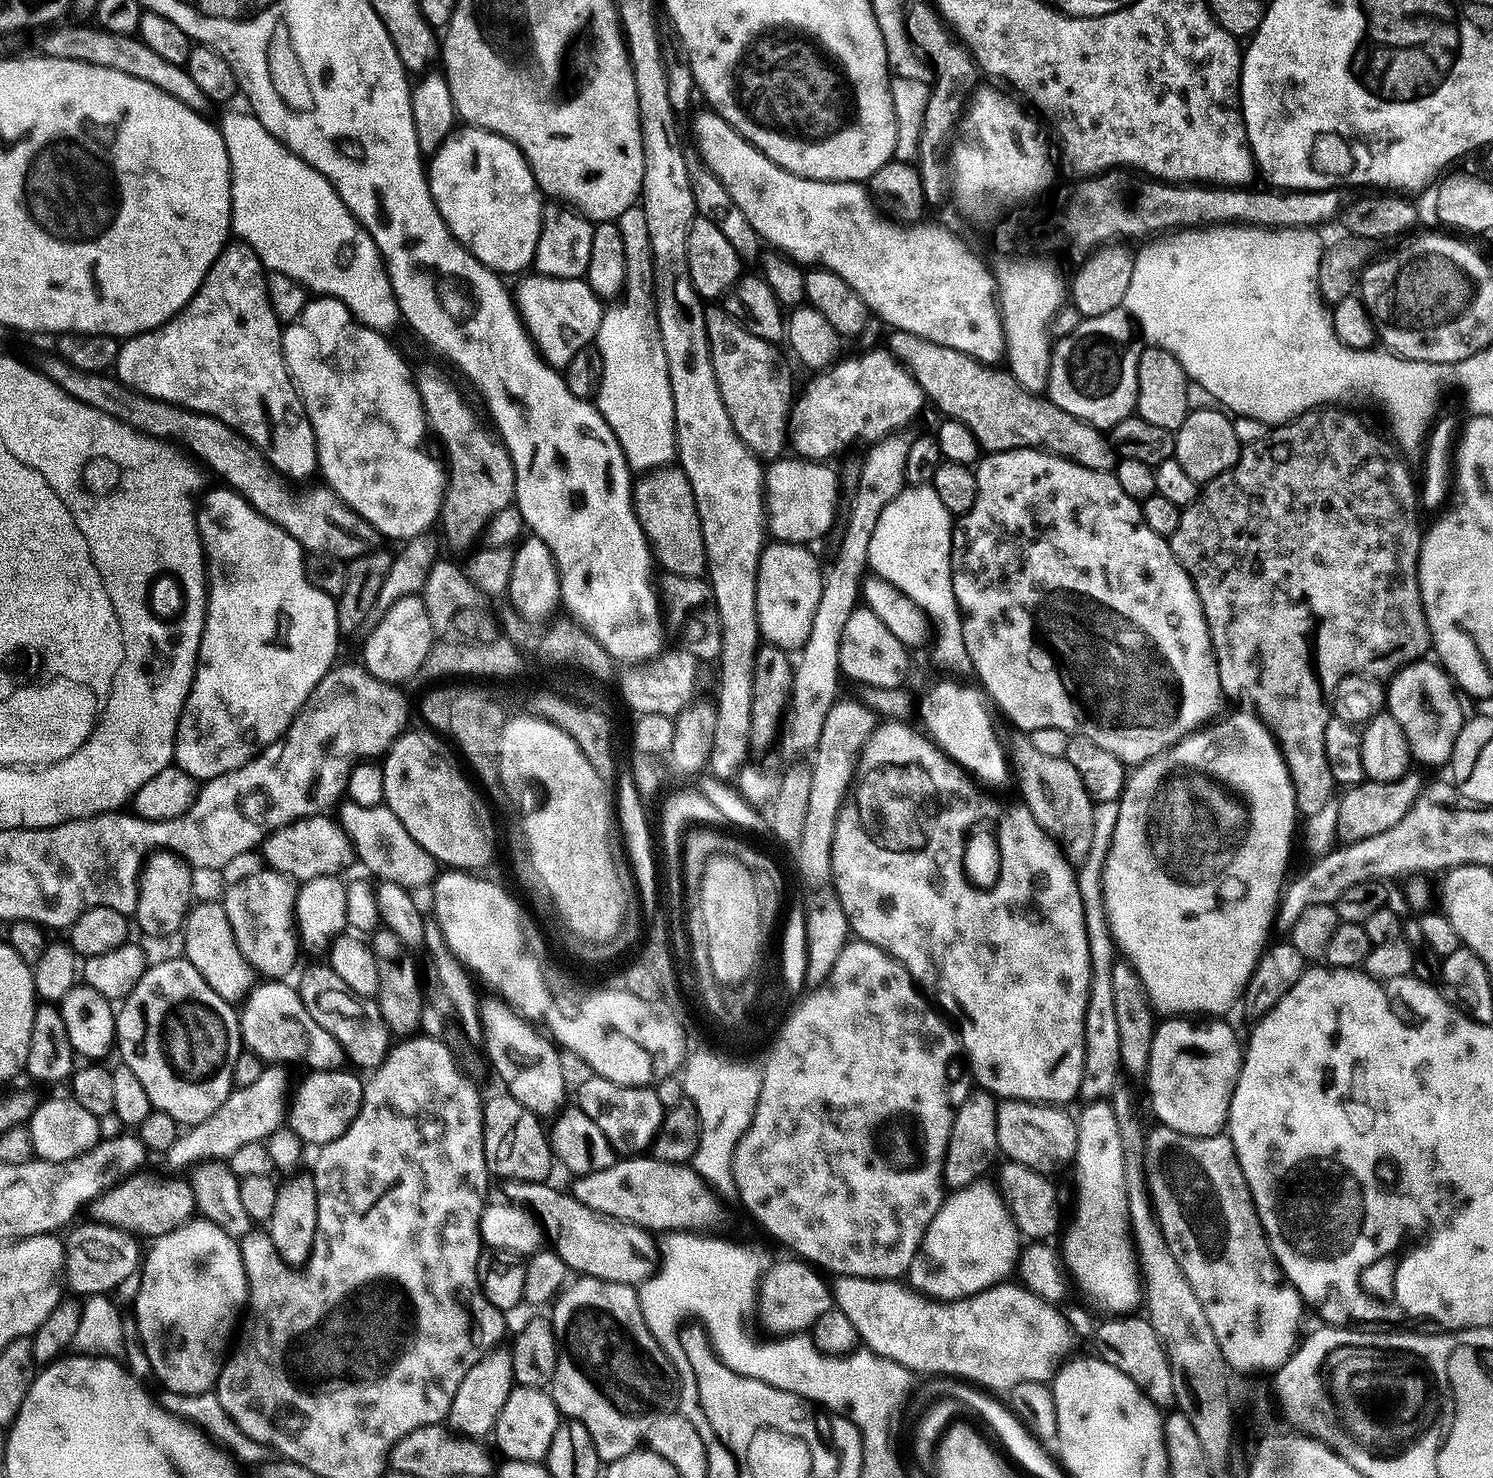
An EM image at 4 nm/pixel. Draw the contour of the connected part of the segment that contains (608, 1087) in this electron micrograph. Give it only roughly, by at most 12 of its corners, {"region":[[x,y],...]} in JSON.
{"region":[[595,1074],[575,1103],[624,1158],[647,1153],[666,1111],[655,1087]]}

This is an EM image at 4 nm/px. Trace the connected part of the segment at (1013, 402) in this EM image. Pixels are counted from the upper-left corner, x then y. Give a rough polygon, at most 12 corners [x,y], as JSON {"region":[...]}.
{"region":[[896,330],[887,347],[985,453],[1112,472],[1101,429],[1003,367]]}

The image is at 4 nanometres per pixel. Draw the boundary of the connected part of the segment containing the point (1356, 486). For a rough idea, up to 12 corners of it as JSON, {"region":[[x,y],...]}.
{"region":[[1340,406],[1170,537],[1307,818],[1332,695],[1427,657],[1418,488]]}

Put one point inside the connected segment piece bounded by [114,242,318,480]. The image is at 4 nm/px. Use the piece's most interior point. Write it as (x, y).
(222, 355)

